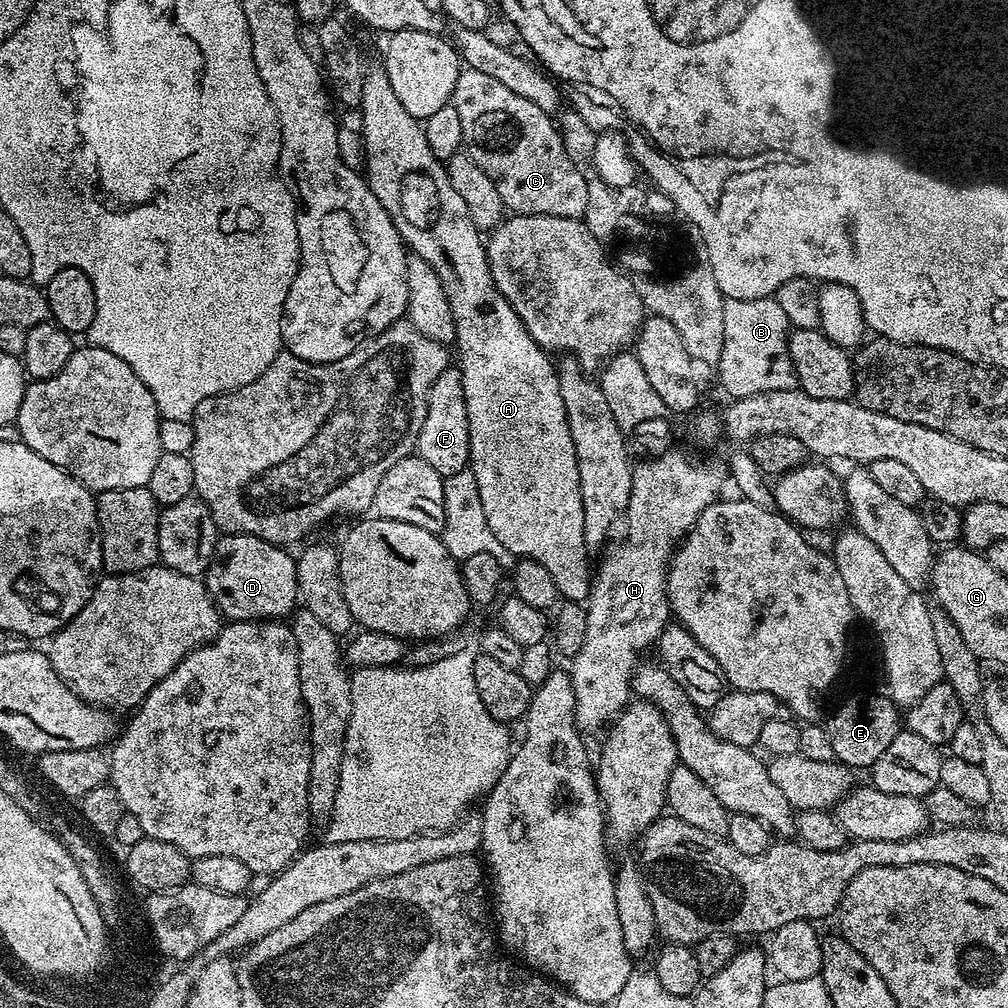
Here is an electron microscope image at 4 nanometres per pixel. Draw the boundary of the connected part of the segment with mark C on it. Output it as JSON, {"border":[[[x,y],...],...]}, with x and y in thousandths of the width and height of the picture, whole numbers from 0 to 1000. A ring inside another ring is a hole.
{"border":[[[467,69],[457,70],[447,103],[458,117],[459,146],[466,158],[494,185],[494,192],[505,211],[517,214],[553,214],[576,217],[583,203],[581,177],[569,165],[565,153],[562,153],[559,134],[549,116],[540,112],[527,100],[510,93],[485,73]]]}

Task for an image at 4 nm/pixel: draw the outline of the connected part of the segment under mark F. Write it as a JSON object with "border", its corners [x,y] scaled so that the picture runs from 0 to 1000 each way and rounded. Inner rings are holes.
{"border":[[[446,363],[431,379],[423,398],[423,415],[413,436],[412,447],[437,472],[456,469],[465,461],[465,413],[462,411],[461,381],[455,364]]]}

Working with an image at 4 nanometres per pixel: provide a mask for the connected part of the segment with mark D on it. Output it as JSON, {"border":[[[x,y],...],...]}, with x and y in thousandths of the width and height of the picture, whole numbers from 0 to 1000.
{"border":[[[219,531],[214,537],[214,549],[204,568],[205,585],[218,604],[219,612],[230,617],[289,612],[296,599],[296,588],[294,557],[291,549],[286,548],[289,547],[277,540],[257,536],[254,532]]]}

